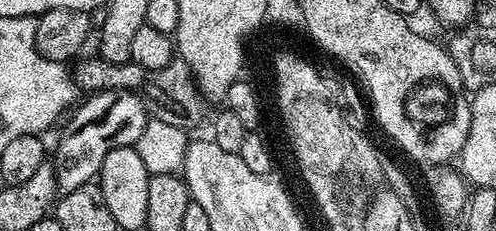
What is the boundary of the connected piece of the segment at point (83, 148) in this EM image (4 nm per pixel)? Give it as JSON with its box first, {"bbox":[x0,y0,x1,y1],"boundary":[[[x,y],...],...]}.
{"bbox":[53,90,149,193],"boundary":[[[134,90],[116,95],[111,109],[100,120],[91,120],[88,124],[81,125],[76,132],[69,133],[60,142],[56,152],[54,149],[53,163],[58,169],[60,193],[88,187],[98,177],[101,166],[105,162],[105,154],[109,154],[111,148],[130,148],[139,141],[147,125],[149,113],[138,94],[139,92]]]}

